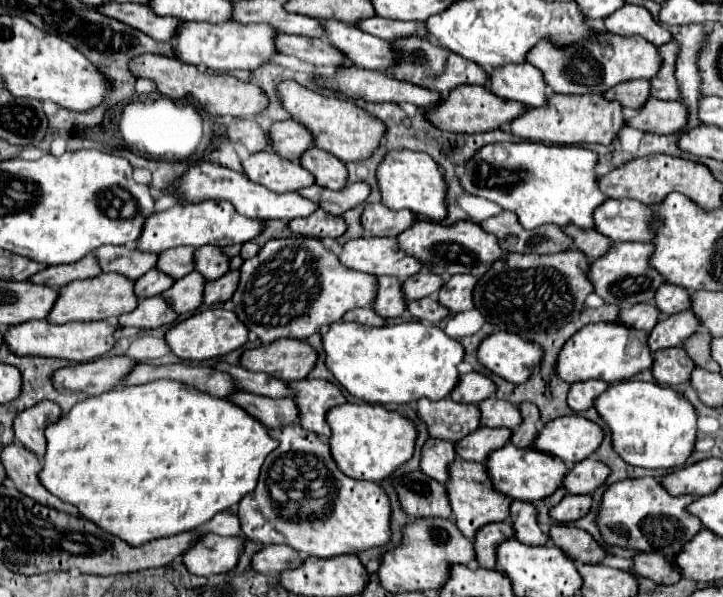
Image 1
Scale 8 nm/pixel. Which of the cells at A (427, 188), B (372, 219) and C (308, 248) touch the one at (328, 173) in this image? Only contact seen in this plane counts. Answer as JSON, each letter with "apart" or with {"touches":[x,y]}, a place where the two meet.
{"A":"apart","B":"apart","C":"apart"}

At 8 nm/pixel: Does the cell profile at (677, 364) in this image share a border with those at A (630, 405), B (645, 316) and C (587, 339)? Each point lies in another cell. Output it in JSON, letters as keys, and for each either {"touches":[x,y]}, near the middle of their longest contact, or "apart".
{"A":{"touches":[662,384]},"B":"apart","C":{"touches":[652,360]}}

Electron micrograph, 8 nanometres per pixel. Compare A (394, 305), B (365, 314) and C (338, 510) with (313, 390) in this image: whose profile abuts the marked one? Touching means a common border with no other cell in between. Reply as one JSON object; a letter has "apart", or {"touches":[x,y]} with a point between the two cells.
{"A":"apart","B":"apart","C":{"touches":[310,431]}}

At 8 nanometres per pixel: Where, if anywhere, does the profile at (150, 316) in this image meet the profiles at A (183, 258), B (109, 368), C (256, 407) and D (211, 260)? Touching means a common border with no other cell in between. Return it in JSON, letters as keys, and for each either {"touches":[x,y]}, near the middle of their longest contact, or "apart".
{"A":"apart","B":"apart","C":"apart","D":"apart"}

